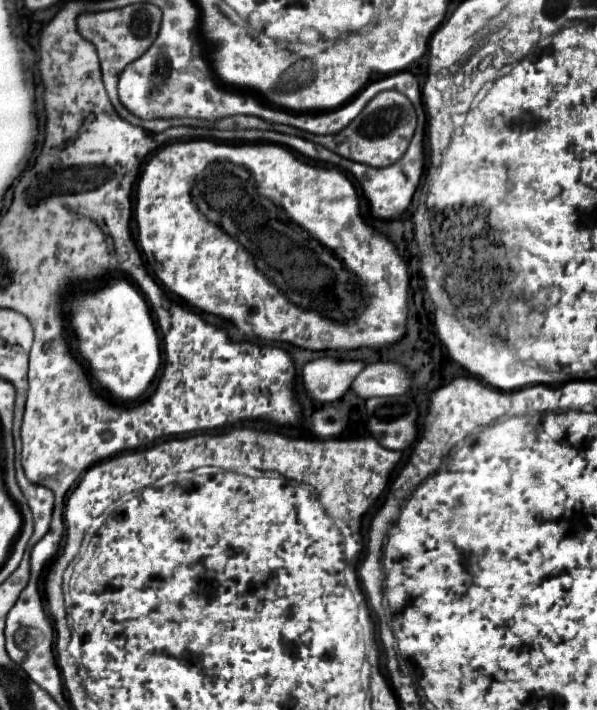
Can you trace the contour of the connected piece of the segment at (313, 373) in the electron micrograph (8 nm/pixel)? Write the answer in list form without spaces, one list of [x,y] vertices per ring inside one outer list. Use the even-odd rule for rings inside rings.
[[[317,358],[305,364],[301,370],[301,378],[309,396],[317,402],[333,402],[339,400],[353,384],[355,376],[367,364],[357,360],[339,360],[339,358]]]

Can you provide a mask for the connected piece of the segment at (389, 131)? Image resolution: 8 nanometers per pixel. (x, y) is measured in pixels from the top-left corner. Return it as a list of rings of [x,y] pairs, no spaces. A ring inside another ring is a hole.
[[[387,90],[387,92],[377,94],[343,132],[337,132],[331,136],[315,136],[315,134],[307,134],[299,130],[297,136],[303,136],[305,140],[311,140],[313,144],[323,144],[323,148],[347,160],[361,162],[373,168],[383,168],[403,158],[403,154],[409,148],[411,136],[415,134],[415,128],[417,128],[417,114],[411,100],[399,94],[397,90]]]

